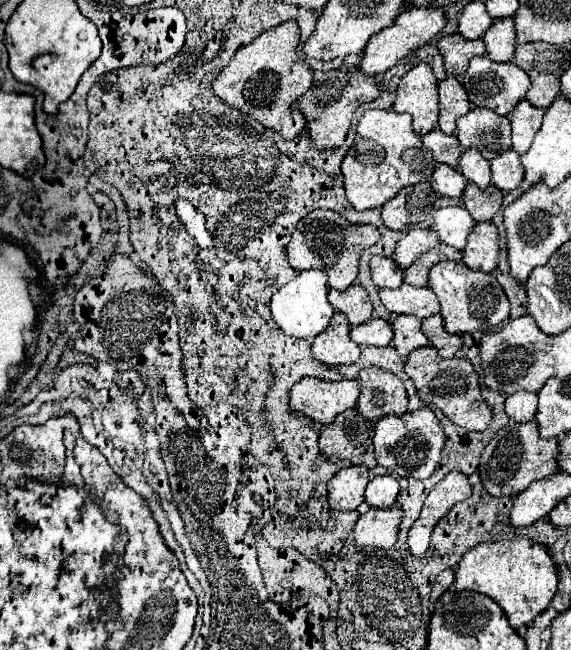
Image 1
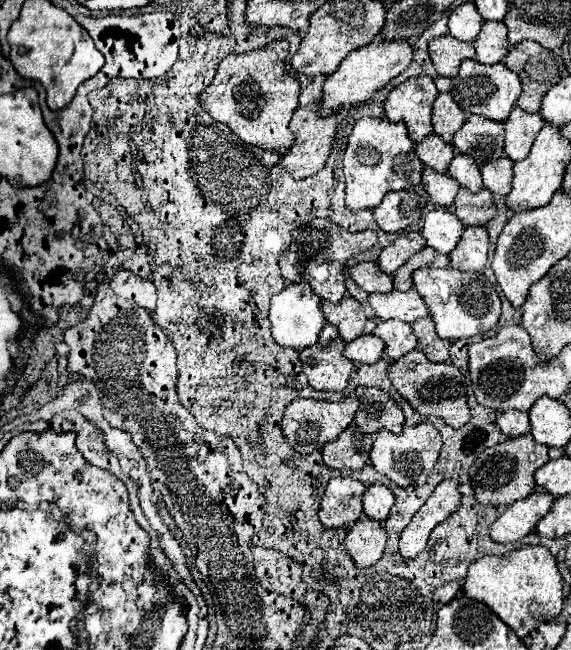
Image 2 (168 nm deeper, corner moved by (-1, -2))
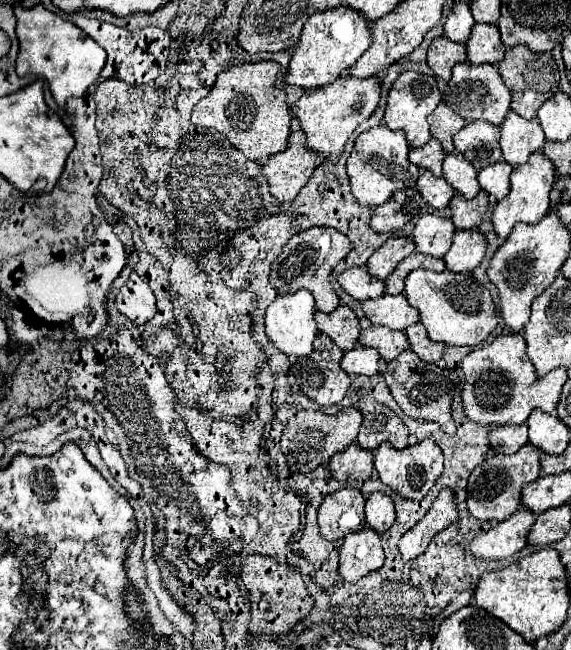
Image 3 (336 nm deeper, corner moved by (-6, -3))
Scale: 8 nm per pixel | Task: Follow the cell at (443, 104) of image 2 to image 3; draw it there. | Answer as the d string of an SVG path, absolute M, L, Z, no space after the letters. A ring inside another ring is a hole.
M443 102L429 114L429 124L431 124L431 136L437 138L443 144L443 150L451 154L455 150L453 146L453 136L465 126L465 120L449 110Z

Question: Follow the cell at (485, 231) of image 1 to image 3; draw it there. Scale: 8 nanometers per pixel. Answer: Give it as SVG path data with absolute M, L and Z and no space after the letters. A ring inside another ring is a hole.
M479 228L473 230L457 230L453 246L445 254L447 270L451 272L471 272L475 270L487 250L487 238Z

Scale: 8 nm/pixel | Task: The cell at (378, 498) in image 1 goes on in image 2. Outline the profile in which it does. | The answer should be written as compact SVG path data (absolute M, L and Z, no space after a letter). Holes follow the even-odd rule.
M370 485L364 493L364 513L374 521L386 521L390 507L394 505L394 495L386 485Z

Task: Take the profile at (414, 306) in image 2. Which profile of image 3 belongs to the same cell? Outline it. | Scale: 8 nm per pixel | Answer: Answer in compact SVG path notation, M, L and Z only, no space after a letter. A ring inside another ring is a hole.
M383 294L377 300L365 300L363 310L373 324L381 324L391 330L405 330L411 324L419 322L417 308L409 306L405 294L397 294L397 296Z

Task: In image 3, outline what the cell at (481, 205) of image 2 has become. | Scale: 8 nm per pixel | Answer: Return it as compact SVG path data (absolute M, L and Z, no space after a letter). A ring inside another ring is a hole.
M479 190L479 194L473 200L461 198L459 194L455 194L449 202L451 208L451 220L455 224L457 230L471 230L477 228L483 220L483 216L487 214L489 208L489 194L485 190Z

